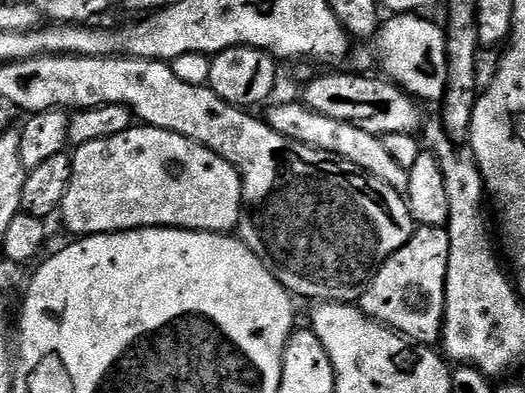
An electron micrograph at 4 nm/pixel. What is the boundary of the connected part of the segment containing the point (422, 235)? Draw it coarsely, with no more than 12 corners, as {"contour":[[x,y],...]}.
{"contour":[[417,228],[358,308],[413,343],[444,327],[447,228]]}

